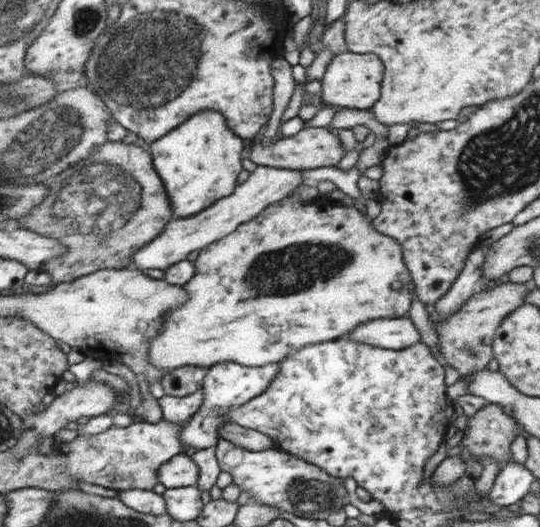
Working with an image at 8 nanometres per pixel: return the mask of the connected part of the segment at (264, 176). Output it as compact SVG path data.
M258 165L250 173L248 179L238 186L235 193L218 200L198 215L189 218L174 218L161 235L133 253L134 268L141 270L158 268L166 271L170 266L189 258L191 252L201 251L206 246L229 237L231 233L234 233L246 222L259 217L268 206L282 201L289 194L295 194L297 188L303 186L304 179L302 178L302 170L287 170Z

